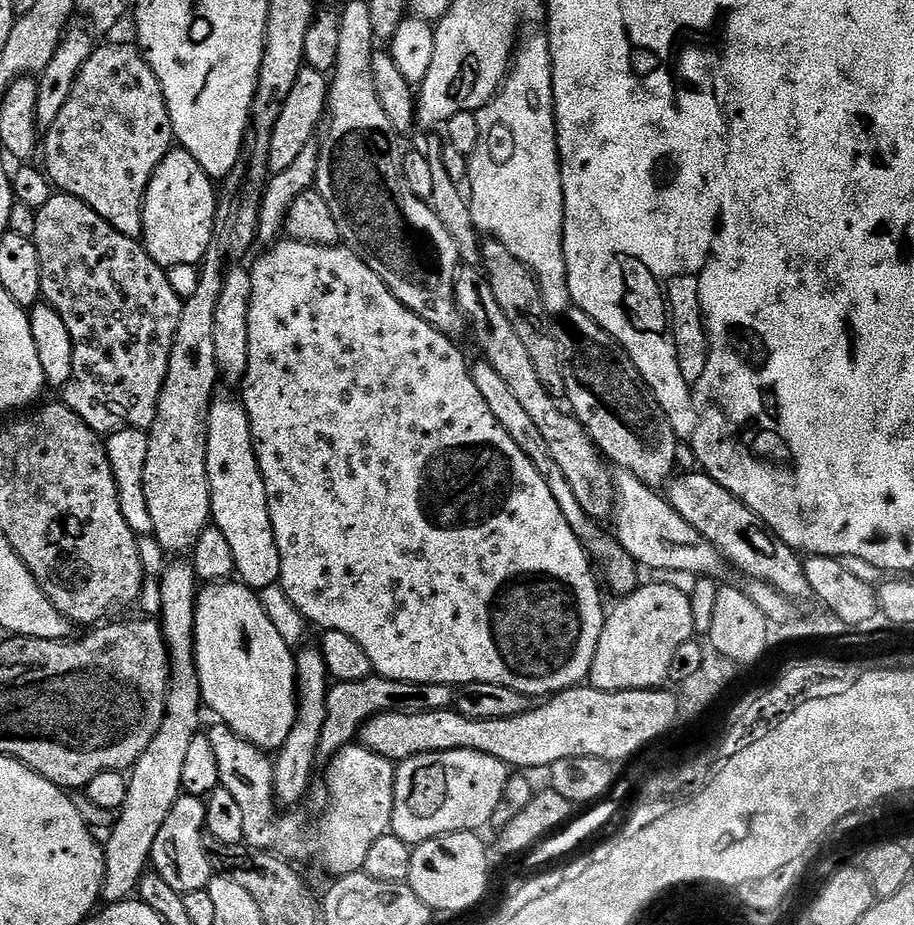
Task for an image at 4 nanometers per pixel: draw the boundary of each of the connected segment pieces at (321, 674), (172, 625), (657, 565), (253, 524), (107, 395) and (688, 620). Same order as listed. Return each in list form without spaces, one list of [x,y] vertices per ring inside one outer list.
[[[308,649],[296,655],[296,687],[297,709],[296,720],[288,740],[284,747],[279,749],[275,757],[272,773],[272,795],[279,807],[284,810],[292,810],[296,804],[308,792],[312,784],[312,763],[319,759],[318,742],[321,741],[322,725],[326,720],[326,702],[328,701],[328,689],[330,687],[330,673],[324,660],[323,653],[319,649]]]
[[[176,558],[164,572],[160,580],[160,616],[158,623],[164,630],[164,641],[168,643],[168,662],[170,665],[170,687],[168,705],[162,718],[158,734],[146,746],[146,750],[136,759],[130,769],[126,802],[120,807],[114,823],[118,832],[126,834],[120,838],[120,846],[154,846],[162,822],[166,822],[174,802],[182,794],[182,769],[190,742],[201,731],[200,679],[196,669],[196,598],[198,581],[196,571],[184,558]]]
[[[620,470],[614,476],[614,521],[616,520],[616,529],[614,535],[620,541],[621,546],[630,554],[637,565],[653,568],[656,574],[669,572],[670,570],[690,570],[690,574],[696,577],[710,576],[717,582],[724,582],[730,573],[730,565],[725,560],[724,555],[717,550],[705,536],[698,534],[678,510],[674,510],[663,495],[655,492],[655,487],[644,484],[637,476],[629,472]]]
[[[213,399],[208,419],[208,481],[210,482],[210,502],[212,503],[211,523],[230,542],[236,563],[235,575],[253,590],[261,590],[275,585],[282,570],[282,554],[274,538],[274,526],[270,522],[266,482],[256,457],[256,447],[252,444],[252,431],[243,403],[236,400]]]
[[[53,194],[50,202],[36,212],[36,220],[32,241],[36,243],[42,270],[40,290],[43,299],[66,322],[72,339],[72,377],[62,390],[63,403],[98,434],[127,428],[151,429],[184,305],[181,293],[176,293],[168,277],[171,275],[150,258],[139,239],[114,230],[86,202]]]
[[[659,582],[641,583],[633,592],[621,595],[616,605],[607,609],[602,626],[602,638],[598,638],[598,650],[594,650],[594,662],[588,675],[591,687],[607,692],[647,692],[661,687],[668,680],[670,662],[682,642],[693,639],[694,618],[690,614],[690,598],[674,586]]]

